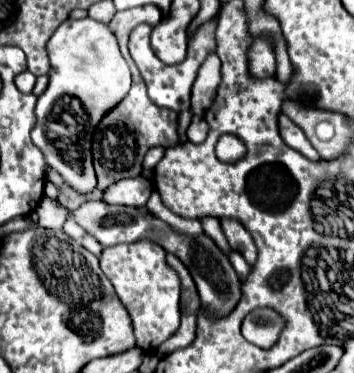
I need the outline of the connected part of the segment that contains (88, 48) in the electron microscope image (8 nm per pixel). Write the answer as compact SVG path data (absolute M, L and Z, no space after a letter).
M89 16L83 20L65 20L51 36L47 52L51 58L49 86L37 100L37 126L31 138L43 150L47 164L55 168L71 188L91 192L97 186L91 164L91 134L99 120L129 92L131 72L121 56L115 34L107 24Z

